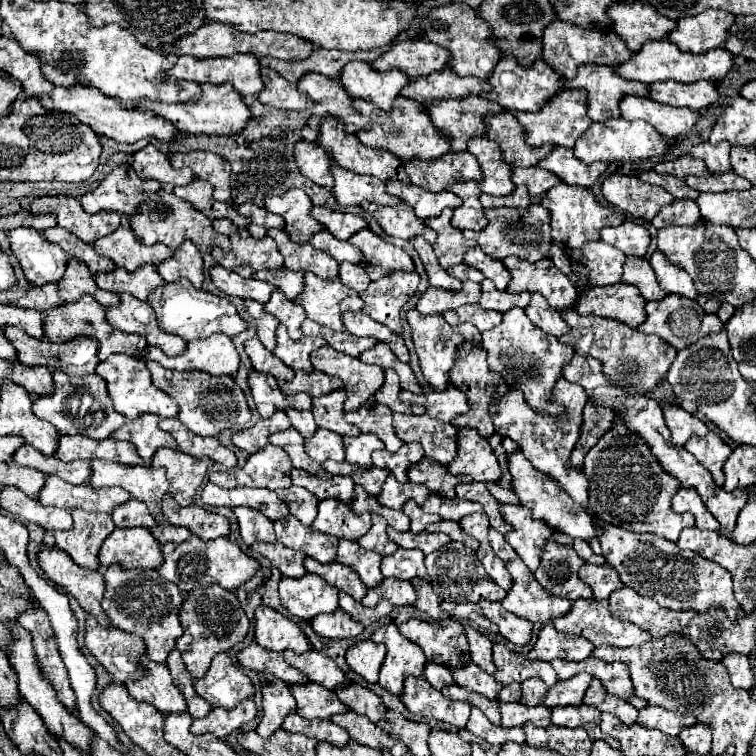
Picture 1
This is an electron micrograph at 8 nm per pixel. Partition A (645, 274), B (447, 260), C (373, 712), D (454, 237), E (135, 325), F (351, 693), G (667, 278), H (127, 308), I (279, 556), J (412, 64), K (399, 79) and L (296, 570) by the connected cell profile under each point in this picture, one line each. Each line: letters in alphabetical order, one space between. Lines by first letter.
A
B D
C F
E H
G
I L
J
K

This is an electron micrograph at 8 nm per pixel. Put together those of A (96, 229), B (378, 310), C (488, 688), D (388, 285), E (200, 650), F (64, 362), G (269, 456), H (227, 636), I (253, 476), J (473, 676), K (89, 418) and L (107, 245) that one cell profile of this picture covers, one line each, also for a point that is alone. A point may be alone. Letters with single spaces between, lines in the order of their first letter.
A
B D
C J
E H
F
G I
K
L

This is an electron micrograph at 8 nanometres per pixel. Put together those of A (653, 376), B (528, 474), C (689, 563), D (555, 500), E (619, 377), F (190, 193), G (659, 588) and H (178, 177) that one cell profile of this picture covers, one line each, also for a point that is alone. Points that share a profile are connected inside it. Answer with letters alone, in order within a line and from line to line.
A E
B D
C G
F
H

